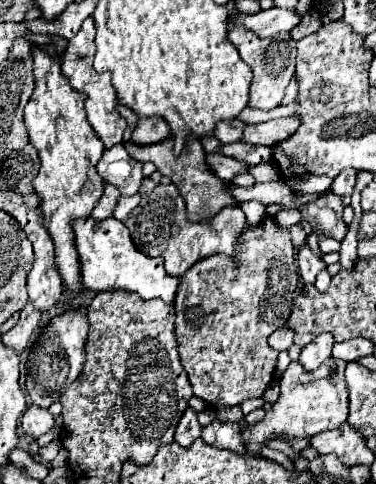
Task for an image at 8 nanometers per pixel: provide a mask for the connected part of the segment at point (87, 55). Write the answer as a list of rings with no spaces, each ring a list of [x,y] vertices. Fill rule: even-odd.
[[[86,18],[86,22],[82,24],[80,32],[68,40],[68,50],[66,54],[62,56],[62,72],[68,76],[70,84],[78,90],[78,92],[84,92],[88,94],[88,100],[86,100],[86,112],[88,112],[88,120],[94,128],[94,132],[98,134],[98,138],[104,142],[106,148],[112,148],[114,144],[120,144],[122,142],[122,134],[126,130],[126,120],[118,114],[116,110],[116,90],[114,86],[110,84],[110,78],[100,78],[100,74],[94,70],[92,66],[92,60],[94,60],[94,52],[96,52],[96,46],[94,46],[94,34],[96,34],[96,28],[94,28],[94,22],[92,18]]]

